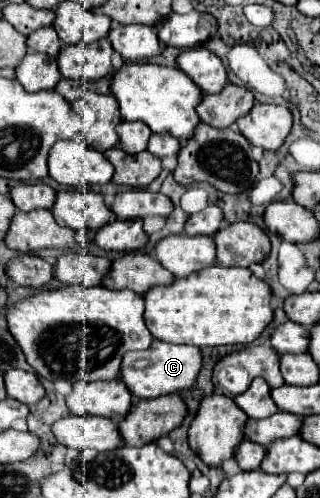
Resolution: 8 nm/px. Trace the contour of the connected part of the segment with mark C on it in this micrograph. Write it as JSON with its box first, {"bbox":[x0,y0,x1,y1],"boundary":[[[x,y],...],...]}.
{"bbox":[120,340,202,398],"boundary":[[[154,340],[148,350],[124,354],[120,366],[120,380],[126,384],[126,388],[134,398],[156,398],[190,388],[196,382],[200,368],[202,368],[202,354],[196,346]]]}

